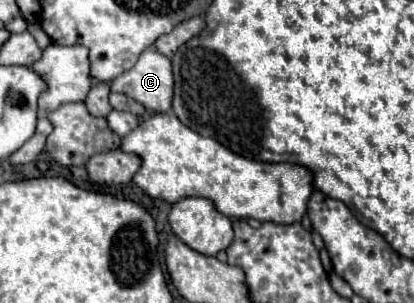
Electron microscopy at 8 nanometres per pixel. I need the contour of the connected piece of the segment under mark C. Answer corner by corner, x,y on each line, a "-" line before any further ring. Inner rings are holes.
146,49
130,71
118,75
110,83
112,91
138,101
148,113
170,111
172,87
172,63
154,49

